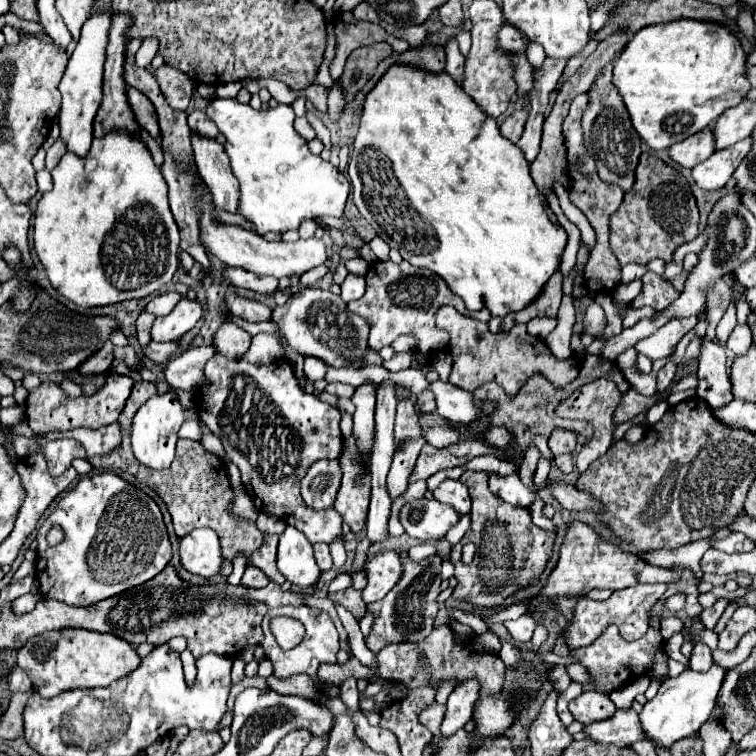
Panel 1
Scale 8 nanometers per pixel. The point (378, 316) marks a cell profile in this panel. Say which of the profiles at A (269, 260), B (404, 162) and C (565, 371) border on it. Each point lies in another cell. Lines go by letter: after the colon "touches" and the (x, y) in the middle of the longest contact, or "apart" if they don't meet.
A: apart
B: touches (449, 288)
C: touches (459, 313)

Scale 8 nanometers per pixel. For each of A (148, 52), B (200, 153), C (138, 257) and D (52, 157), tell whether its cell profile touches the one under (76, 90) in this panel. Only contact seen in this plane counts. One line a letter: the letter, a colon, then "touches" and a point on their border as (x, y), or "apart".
A: apart
B: apart
C: touches (87, 152)
D: touches (63, 143)

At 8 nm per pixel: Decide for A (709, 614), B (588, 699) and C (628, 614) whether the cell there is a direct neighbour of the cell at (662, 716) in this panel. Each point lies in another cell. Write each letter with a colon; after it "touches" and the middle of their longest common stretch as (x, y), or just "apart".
A: apart
B: apart
C: apart

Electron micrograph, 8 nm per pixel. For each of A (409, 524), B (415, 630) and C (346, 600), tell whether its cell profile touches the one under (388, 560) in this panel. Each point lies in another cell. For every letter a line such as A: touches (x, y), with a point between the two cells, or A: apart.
A: apart
B: touches (394, 585)
C: touches (363, 598)

